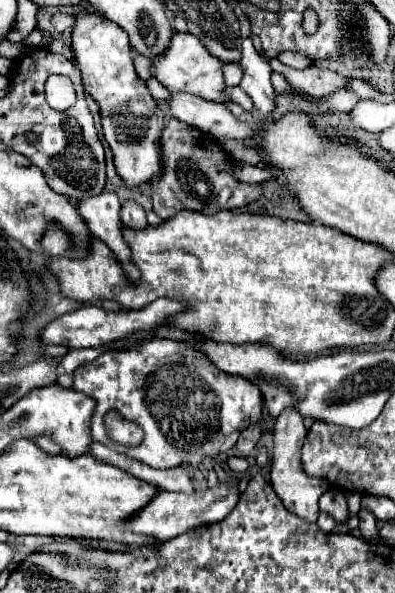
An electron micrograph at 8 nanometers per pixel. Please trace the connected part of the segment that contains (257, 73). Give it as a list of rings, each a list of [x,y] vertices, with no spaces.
[[[252,38],[242,40],[242,50],[240,50],[240,68],[242,68],[242,82],[240,88],[252,98],[254,106],[262,114],[270,114],[274,110],[274,86],[270,82],[272,70],[268,62],[256,52]]]

